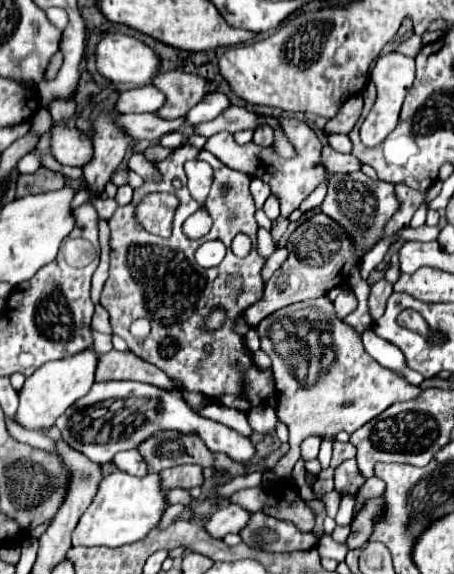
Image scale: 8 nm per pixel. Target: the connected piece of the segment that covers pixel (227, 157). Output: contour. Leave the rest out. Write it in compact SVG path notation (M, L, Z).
M219 132L219 134L213 134L207 140L205 150L209 150L213 156L217 156L231 170L249 172L249 164L251 164L251 142L245 144L245 146L239 146L233 140L231 134Z

